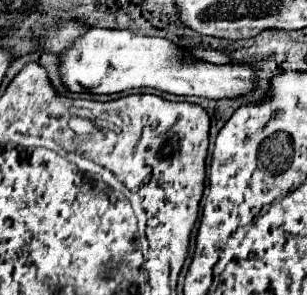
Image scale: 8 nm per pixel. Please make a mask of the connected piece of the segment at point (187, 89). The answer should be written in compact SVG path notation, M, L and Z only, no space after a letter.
M89 29L71 47L57 53L59 75L69 93L111 95L133 87L153 87L173 95L197 95L205 99L237 99L257 87L257 69L247 65L179 65L171 61L175 45L167 39L131 31Z

